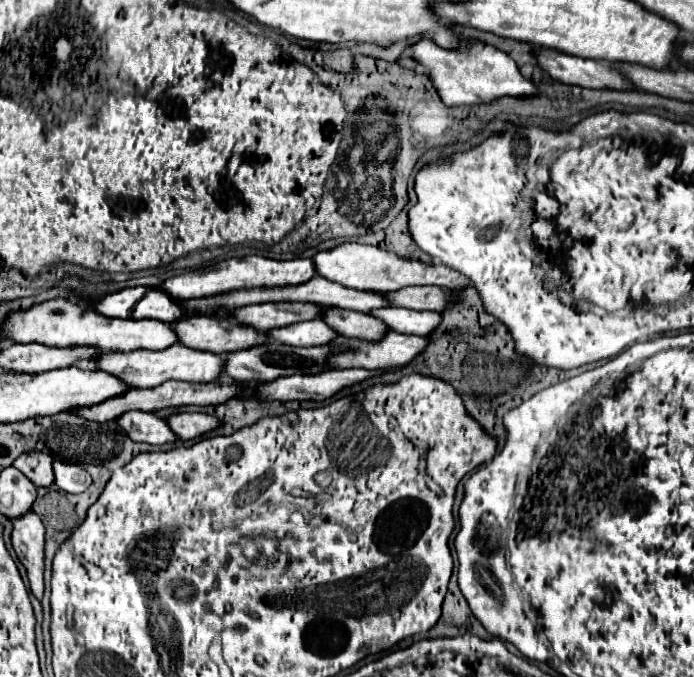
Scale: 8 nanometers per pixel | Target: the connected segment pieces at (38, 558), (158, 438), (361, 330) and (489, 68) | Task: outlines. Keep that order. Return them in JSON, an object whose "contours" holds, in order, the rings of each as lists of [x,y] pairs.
{"contours":[[[[32,511],[10,519],[12,521],[12,547],[20,563],[28,571],[30,589],[36,599],[44,593],[44,525]]],[[[126,411],[114,423],[124,429],[124,433],[132,441],[144,441],[150,445],[162,445],[166,441],[174,441],[176,435],[166,427],[166,421],[146,411]]],[[[328,307],[322,311],[320,319],[332,327],[338,335],[348,335],[348,337],[358,337],[358,339],[376,339],[380,331],[386,331],[376,317],[370,317],[360,311],[350,311],[350,309],[340,309],[340,307]]],[[[420,39],[412,47],[412,59],[428,69],[428,77],[436,87],[444,105],[472,105],[488,103],[502,95],[534,95],[536,87],[526,79],[512,57],[492,45],[486,45],[478,39],[460,39],[456,49],[446,49],[434,43],[432,39]]]]}

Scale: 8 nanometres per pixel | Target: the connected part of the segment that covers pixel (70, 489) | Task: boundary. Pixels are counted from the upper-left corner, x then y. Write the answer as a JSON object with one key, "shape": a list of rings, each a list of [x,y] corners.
{"shape":[[[54,459],[52,467],[54,467],[54,477],[56,477],[54,483],[58,485],[58,489],[66,493],[82,493],[92,483],[90,475],[74,463],[64,463],[60,459]]]}

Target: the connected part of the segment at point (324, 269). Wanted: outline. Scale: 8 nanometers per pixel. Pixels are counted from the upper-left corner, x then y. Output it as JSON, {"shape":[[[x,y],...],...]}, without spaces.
{"shape":[[[342,243],[332,251],[320,251],[312,261],[316,261],[318,275],[360,291],[396,291],[408,285],[438,285],[448,289],[460,289],[468,285],[468,279],[464,279],[458,271],[448,271],[448,267],[444,265],[428,267],[420,261],[406,261],[388,251],[360,243]]]}

